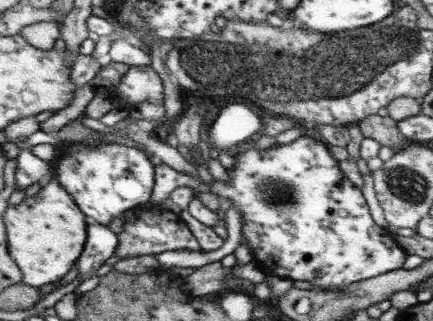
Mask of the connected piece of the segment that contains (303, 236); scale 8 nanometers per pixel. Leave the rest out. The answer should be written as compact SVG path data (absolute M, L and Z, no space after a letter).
M303 132L301 136L290 143L281 145L273 144L267 149L260 149L254 146L243 153L238 153L234 158L235 167L226 170L231 181L226 183L214 180L212 186L204 184L199 177L193 175L194 172L183 173L164 162L155 164L155 188L152 191L151 200L159 204L164 202L177 188L186 186L193 188L199 194L213 192L221 196L221 198L229 200L229 204L235 206L243 215L241 234L245 237L245 240L247 240L247 246L252 256L258 258L262 266L274 268L278 277L290 278L294 281L308 280L308 282L314 284L316 290L330 291L332 288L345 287L359 280L370 279L383 272L399 269L402 266L402 262L404 262L406 256L405 252L397 245L396 241L391 238L392 234L386 228L380 227L372 221L372 208L368 208L368 196L364 196L364 192L361 192L360 189L356 187L356 184L352 184L352 180L348 180L348 176L344 176L344 168L340 168L340 160L336 160L336 156L332 156L332 148L329 148L329 144L326 143L322 137L316 139L316 136L309 136Z

